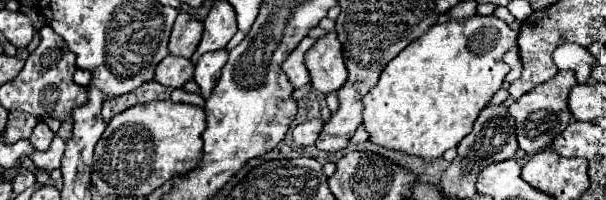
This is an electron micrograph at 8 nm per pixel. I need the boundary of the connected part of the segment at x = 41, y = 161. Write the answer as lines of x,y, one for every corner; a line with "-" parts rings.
57,138
57,144
51,144
49,150
45,152
33,152
29,158
33,160
35,166
45,168
45,170
55,170
61,166
61,158
65,152
65,142
61,138

